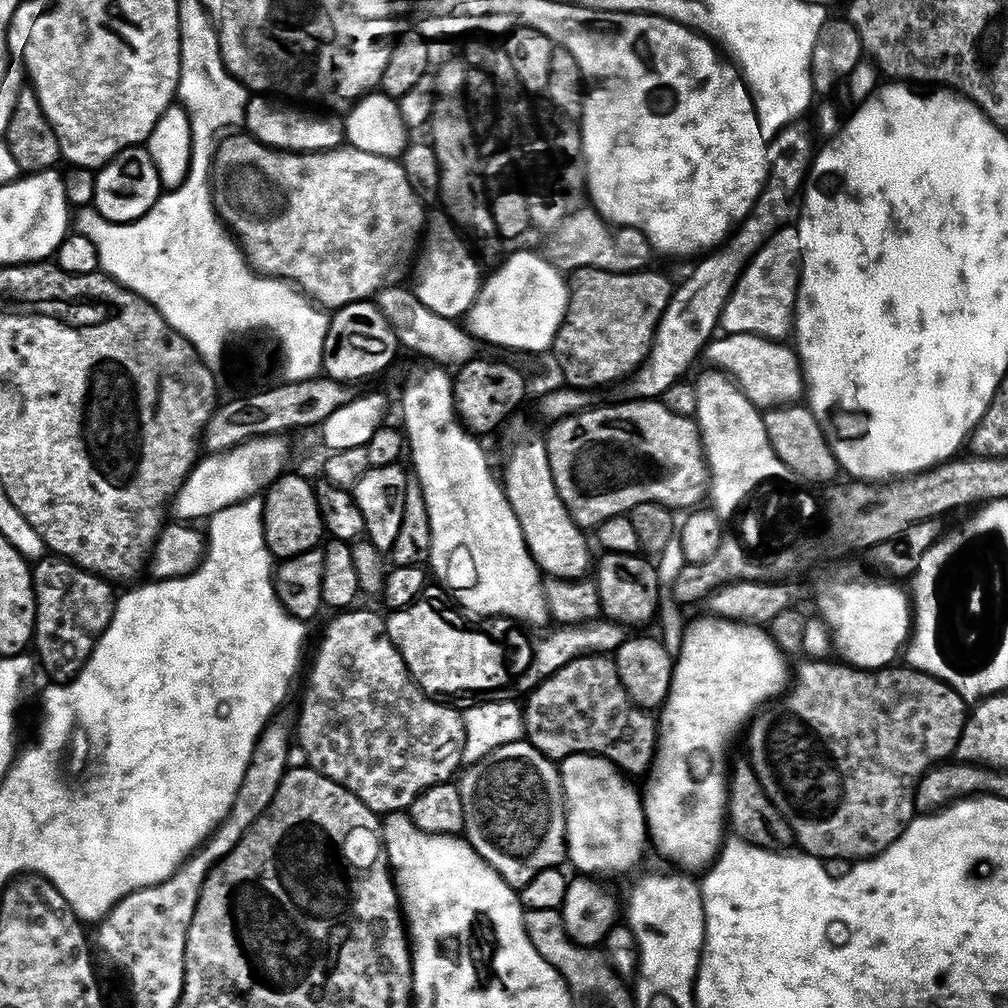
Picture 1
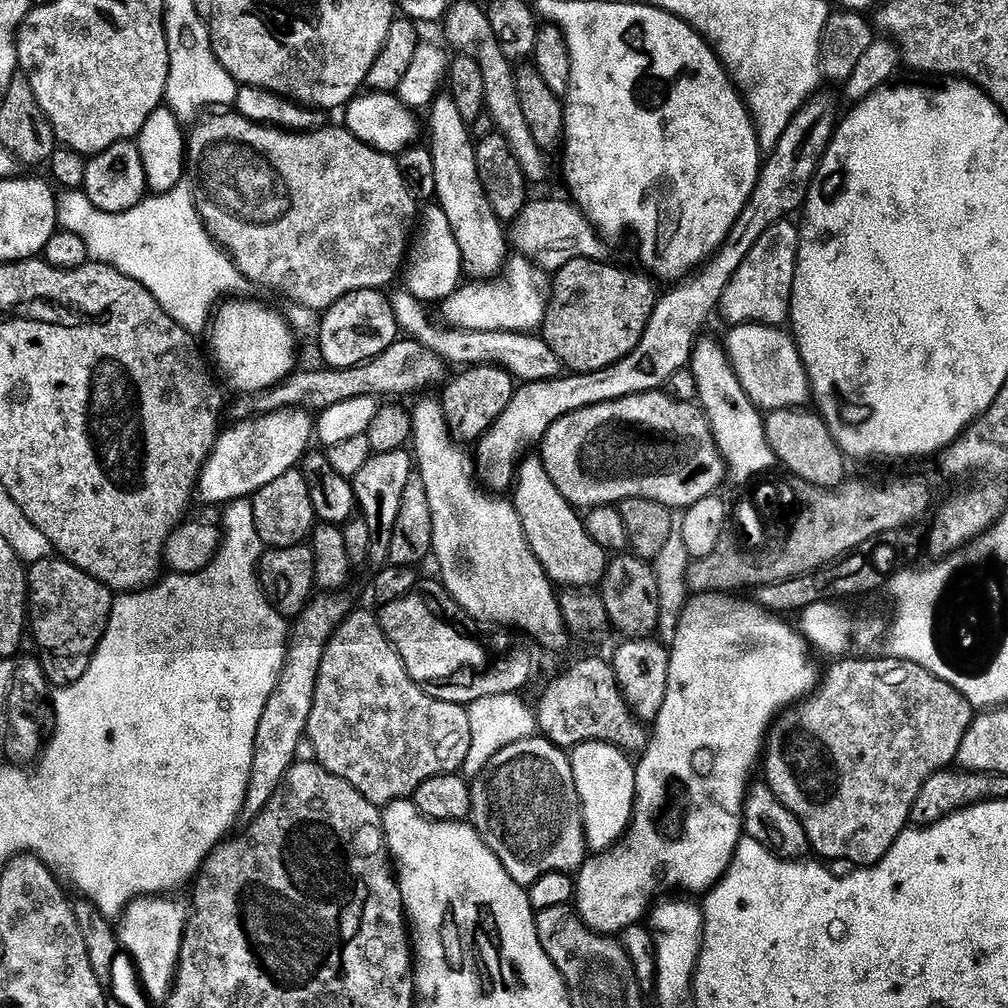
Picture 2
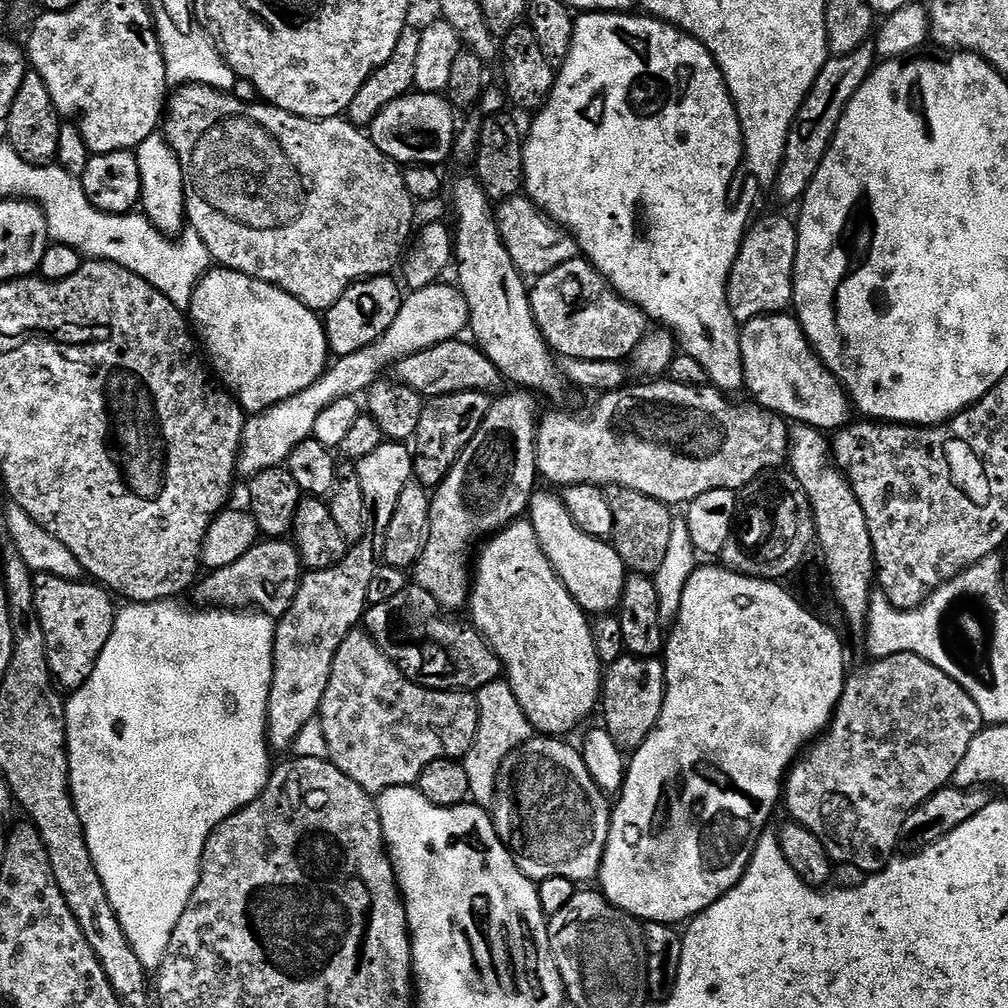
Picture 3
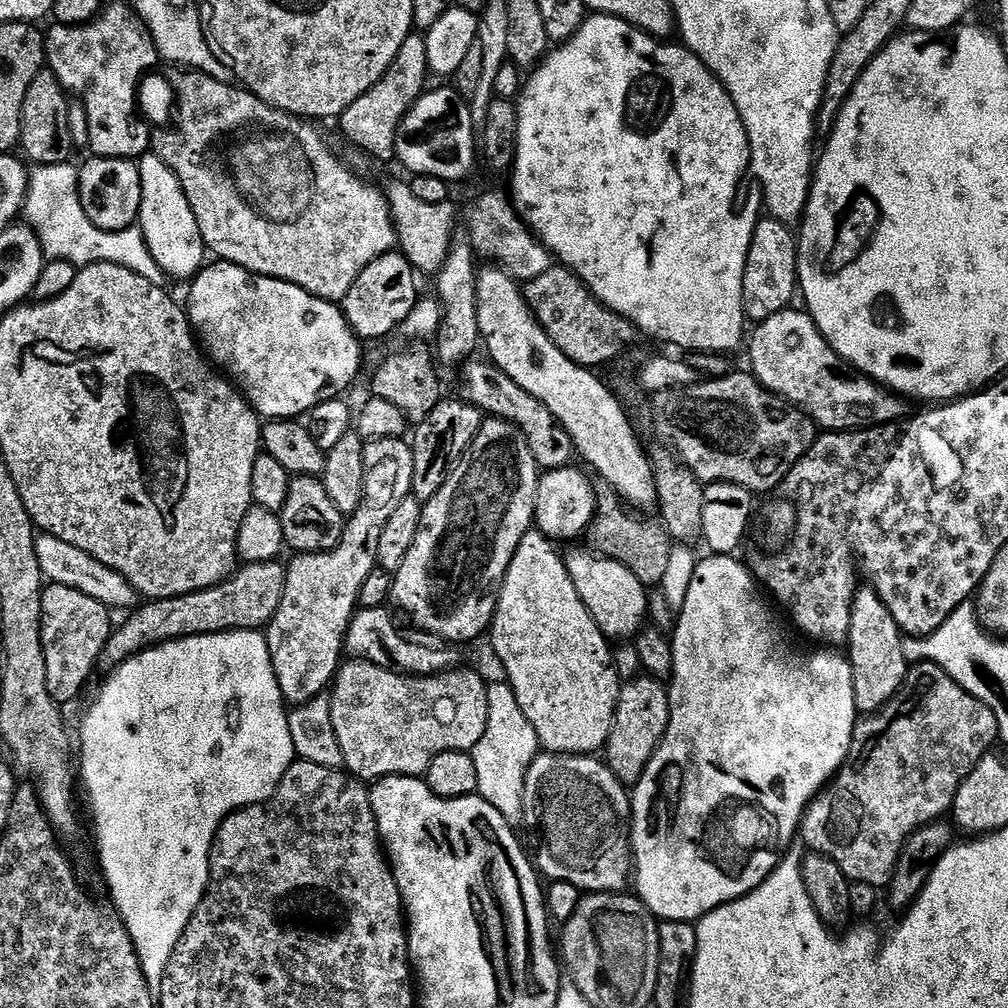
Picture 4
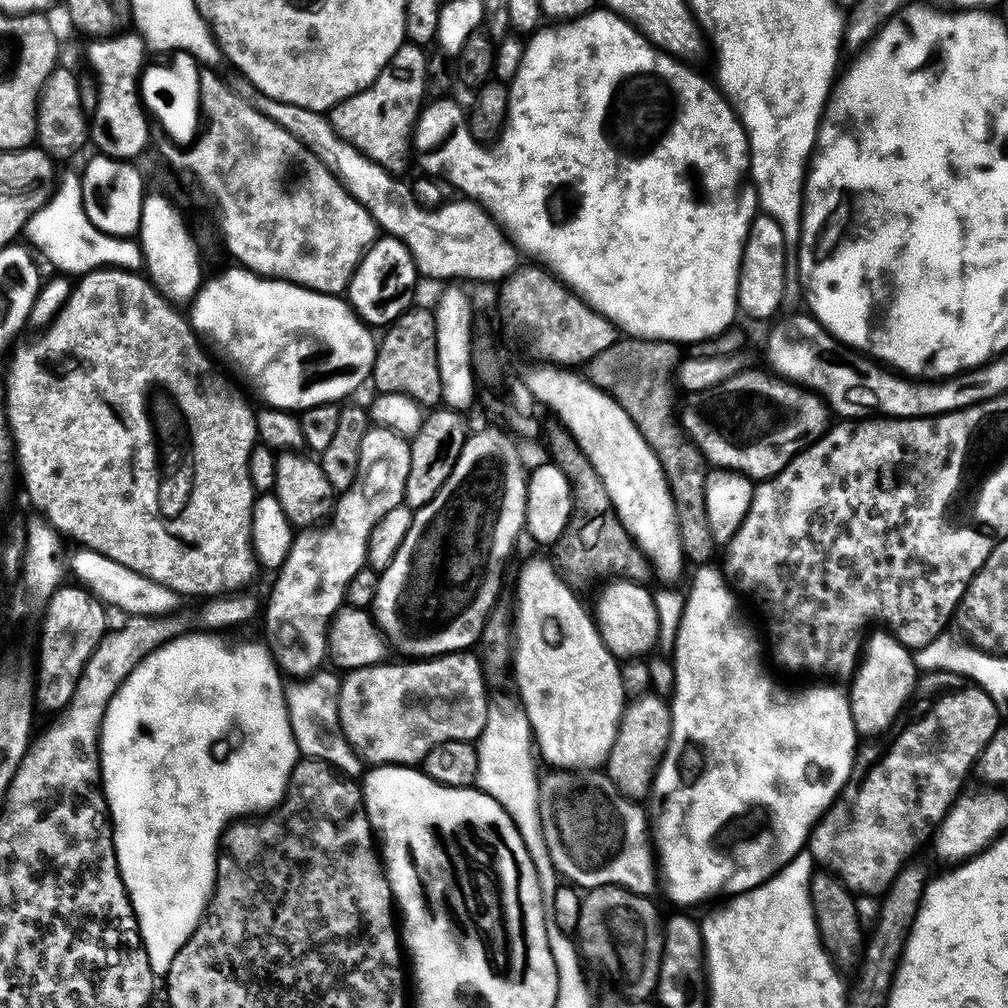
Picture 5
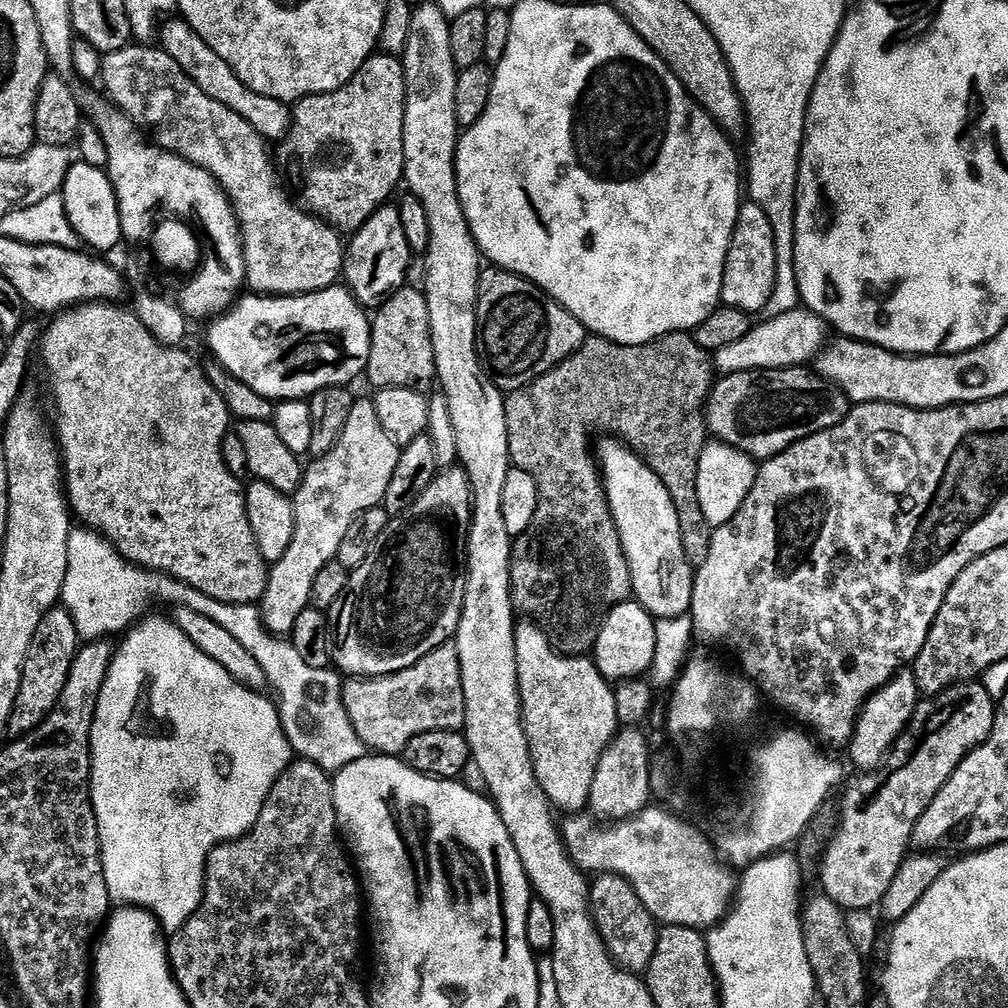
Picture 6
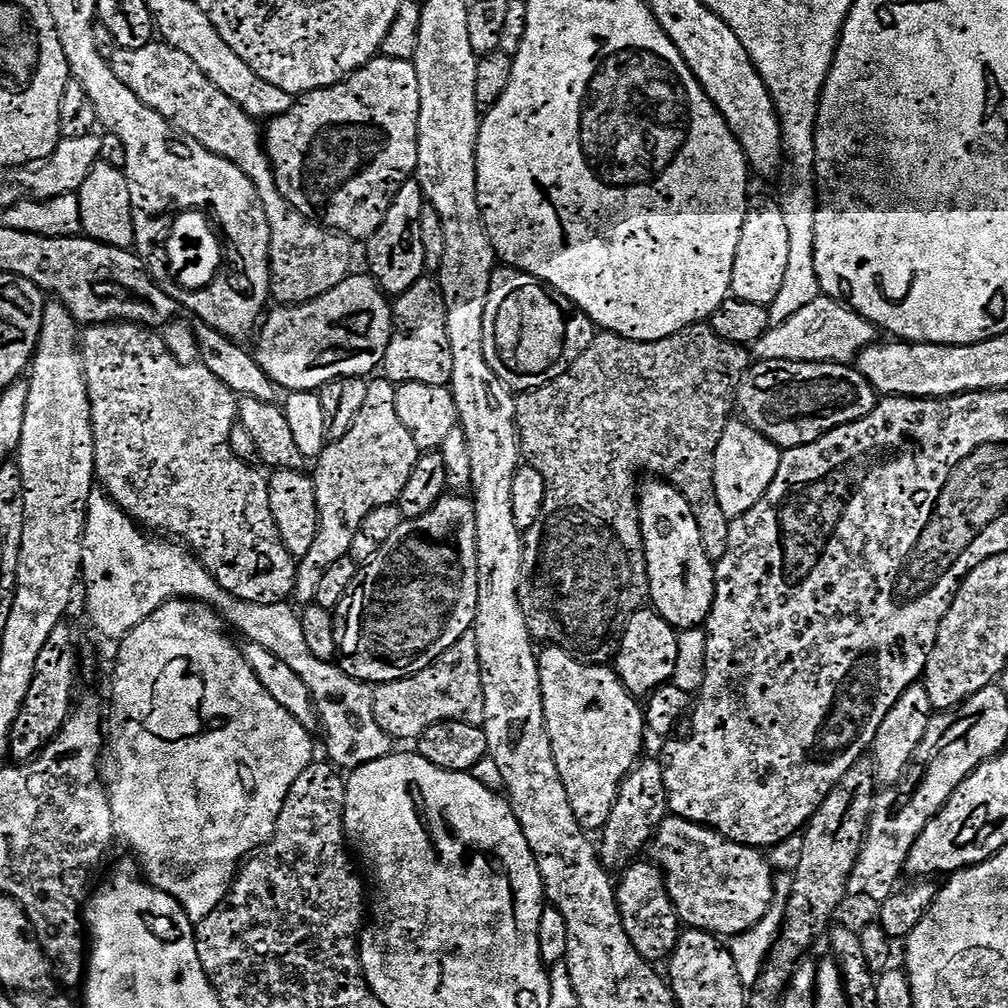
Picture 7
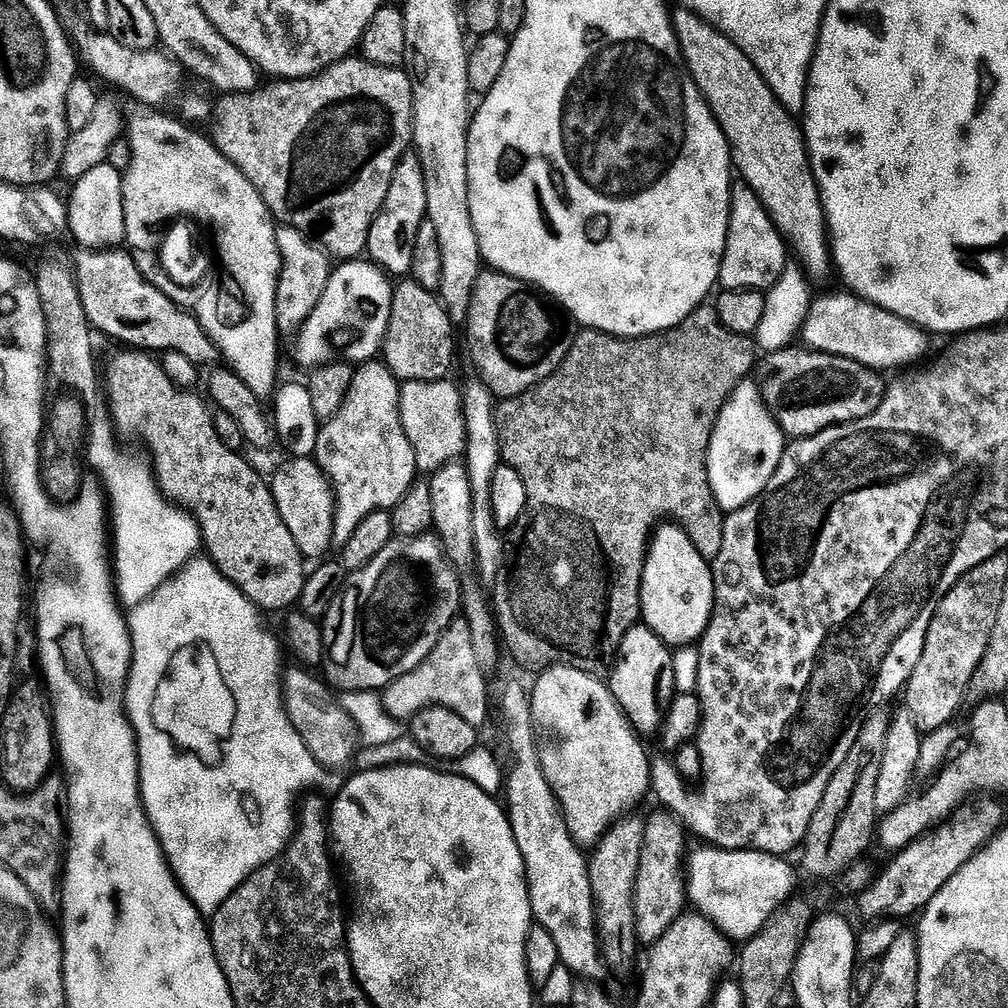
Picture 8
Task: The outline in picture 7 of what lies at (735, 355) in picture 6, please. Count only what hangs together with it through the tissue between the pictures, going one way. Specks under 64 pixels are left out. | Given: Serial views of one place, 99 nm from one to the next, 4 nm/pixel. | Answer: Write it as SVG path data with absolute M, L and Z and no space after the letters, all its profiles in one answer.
M820 294L781 324L771 325L751 345L750 352L756 360L846 364L855 361L863 348L871 347L877 340L878 330L870 321L859 316L847 304Z

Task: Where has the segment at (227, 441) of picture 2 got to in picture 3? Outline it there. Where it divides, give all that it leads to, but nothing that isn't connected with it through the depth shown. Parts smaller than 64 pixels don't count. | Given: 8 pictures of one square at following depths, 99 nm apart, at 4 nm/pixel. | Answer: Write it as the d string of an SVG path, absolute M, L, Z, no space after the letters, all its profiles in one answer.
M437 282L424 289L409 291L398 310L398 318L394 318L386 334L382 334L373 344L354 354L339 357L320 380L314 382L314 386L302 390L302 394L294 394L294 398L286 398L286 402L275 404L273 408L253 415L244 425L244 437L240 443L239 475L251 478L260 471L281 467L289 454L303 440L312 436L314 424L322 410L326 410L339 399L356 398L367 393L381 377L383 372L380 371L383 368L391 369L402 358L418 354L447 340L457 339L463 333L460 331L469 327L468 304L459 287L444 283Z

